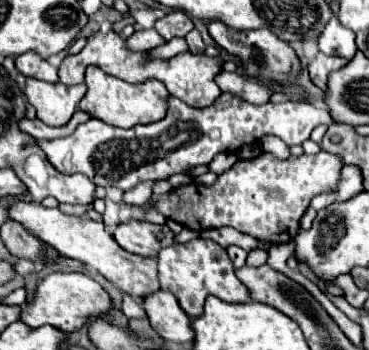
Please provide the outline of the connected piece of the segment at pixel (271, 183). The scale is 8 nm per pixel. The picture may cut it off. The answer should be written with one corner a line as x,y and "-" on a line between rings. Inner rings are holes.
320,150
314,156
302,154
286,160
280,160
270,152
262,152
252,160
238,160
232,168
220,174
212,186
188,184
166,196
152,196
150,200
158,204
158,210
166,218
172,218
192,230
232,226
258,240
286,244
298,234
300,218
310,206
310,200
338,188
342,168
342,160
326,150

